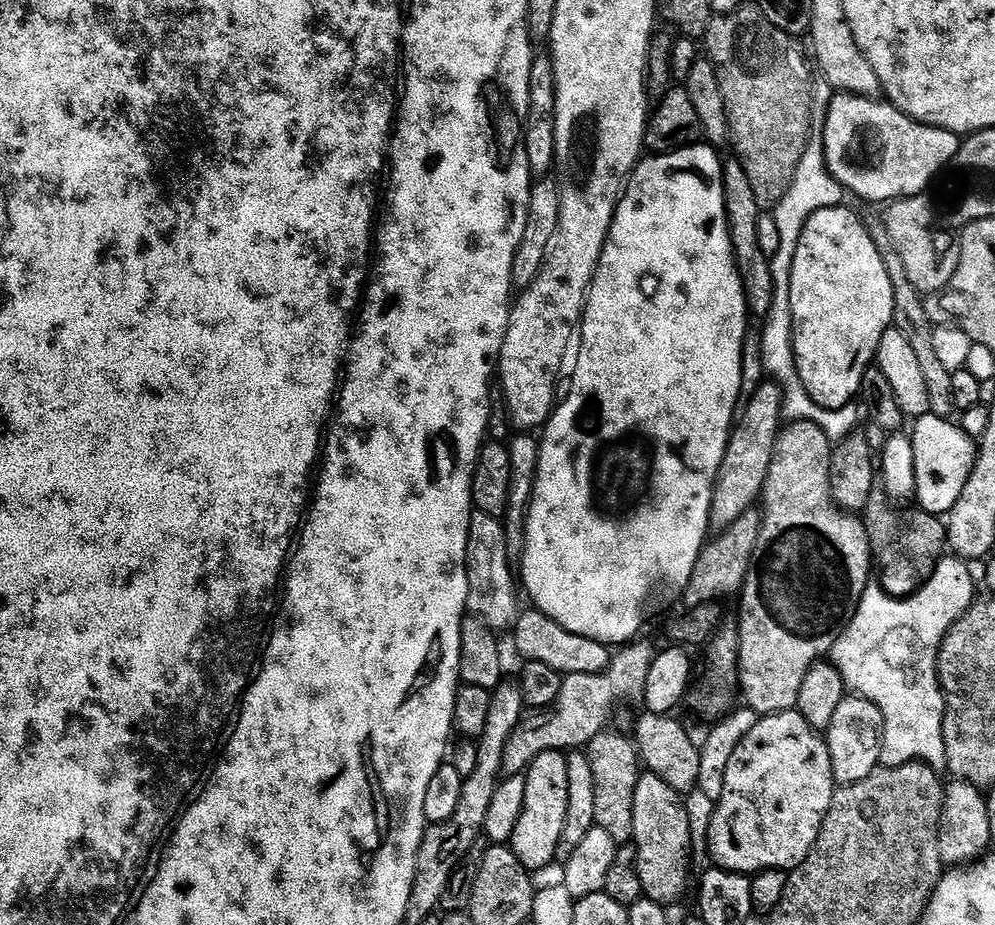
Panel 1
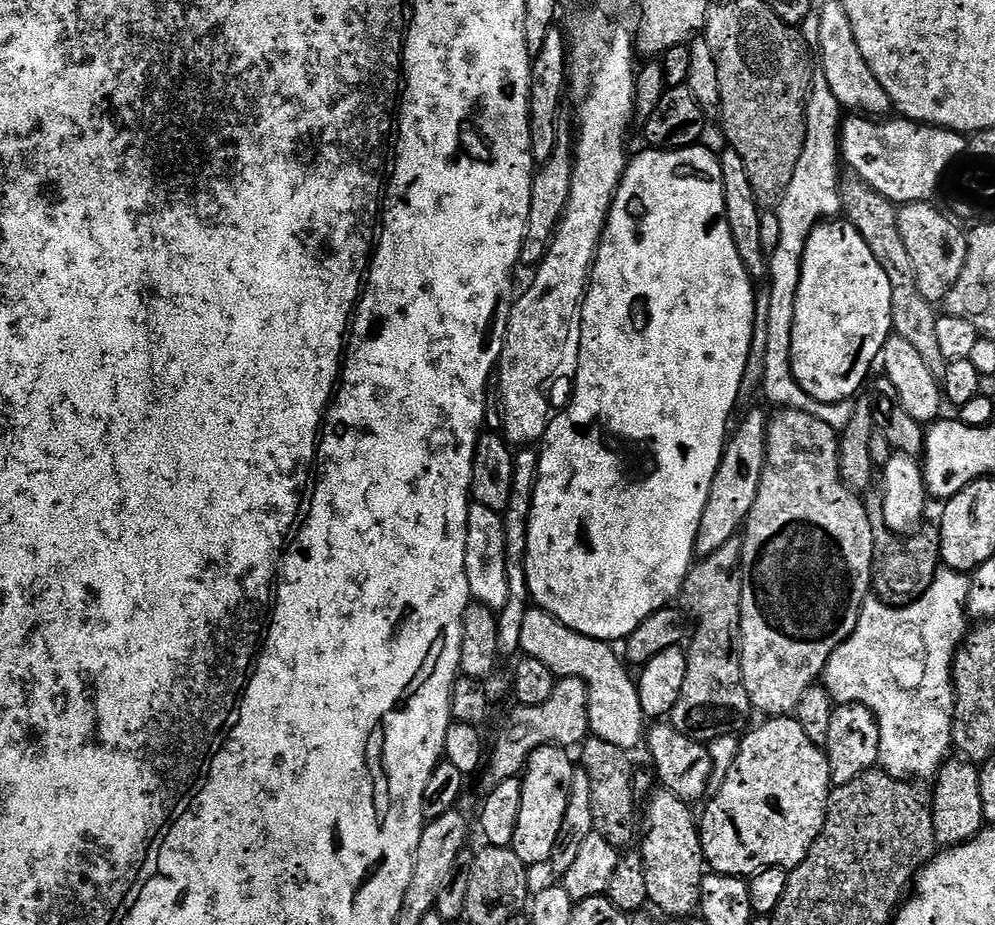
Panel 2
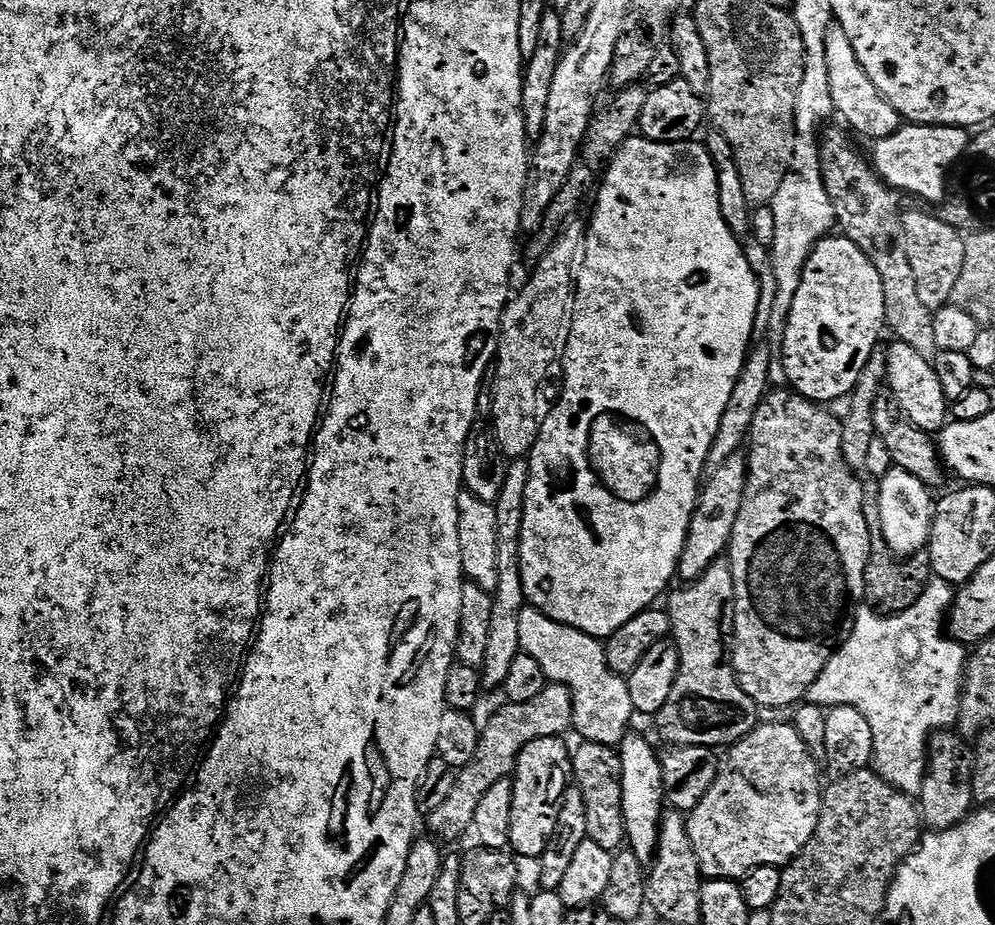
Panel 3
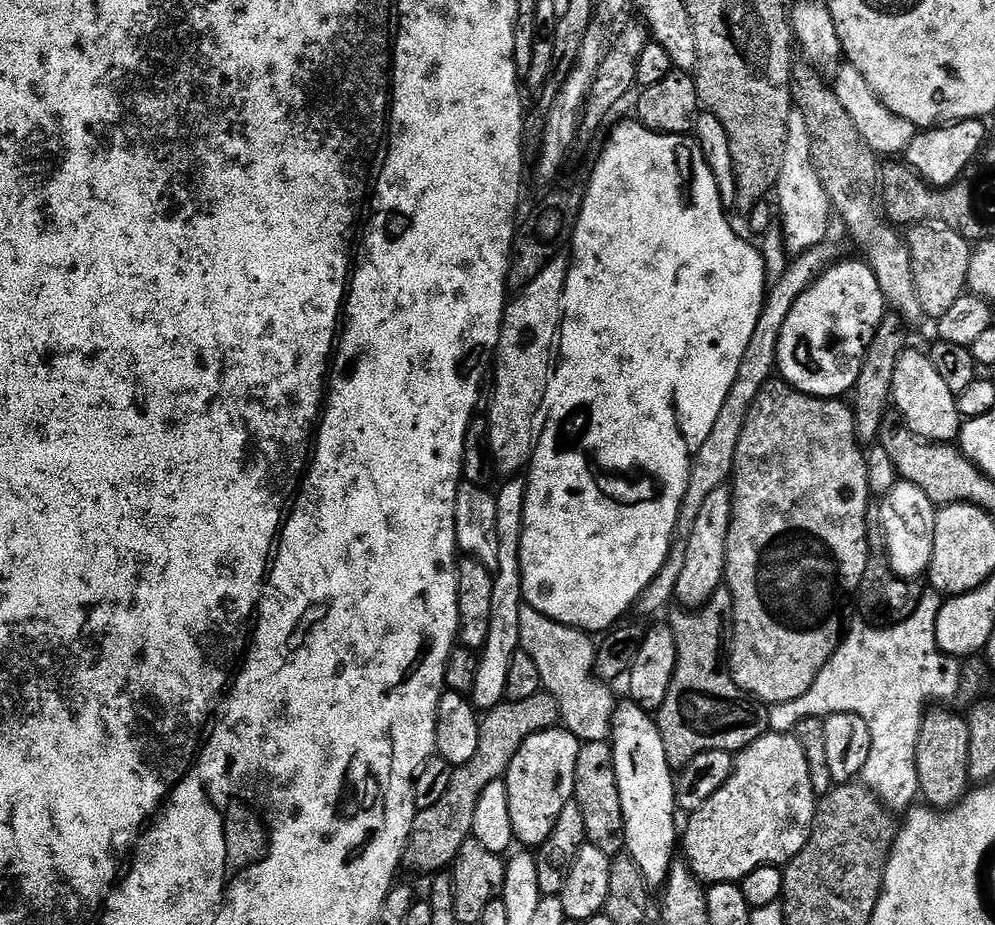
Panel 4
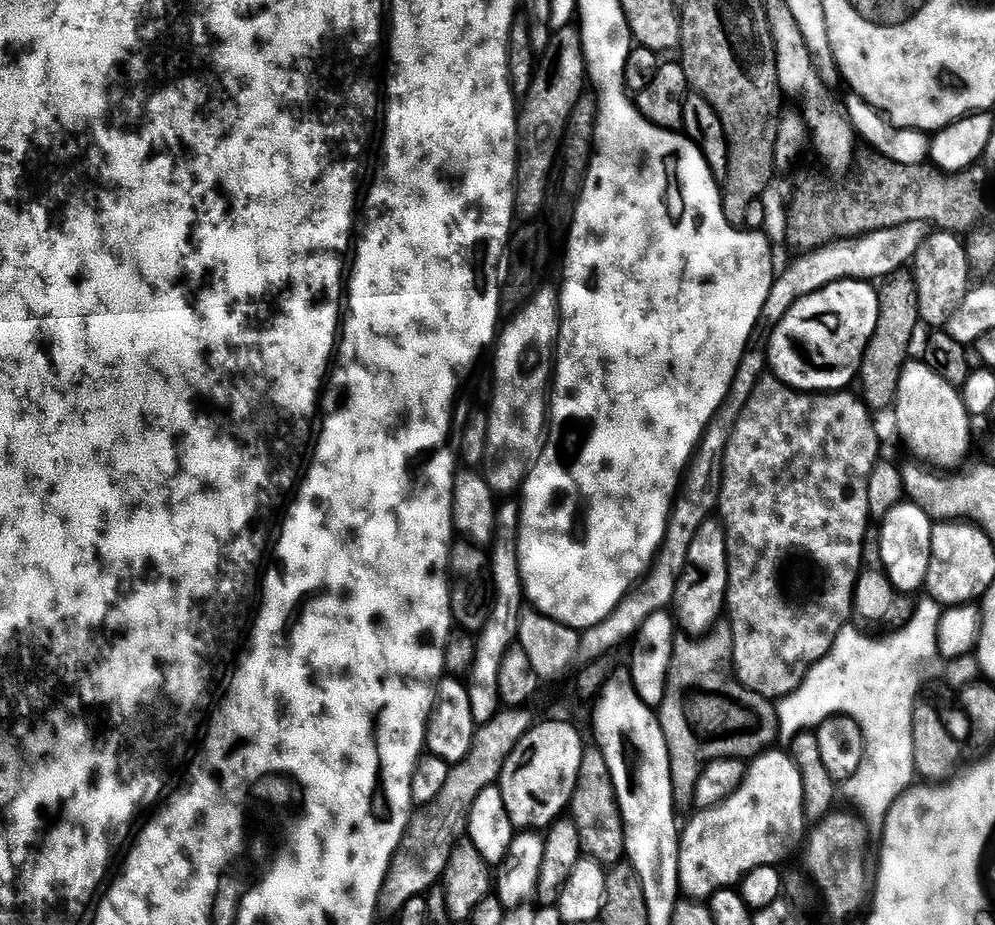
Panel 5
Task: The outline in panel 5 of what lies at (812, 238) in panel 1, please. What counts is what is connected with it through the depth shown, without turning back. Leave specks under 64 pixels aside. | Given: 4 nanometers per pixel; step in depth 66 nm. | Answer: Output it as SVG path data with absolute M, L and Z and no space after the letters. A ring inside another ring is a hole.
M836 280L830 286L802 298L782 318L768 341L768 363L771 371L783 384L799 388L801 392L838 392L857 379L863 354L878 326L879 291L866 280Z

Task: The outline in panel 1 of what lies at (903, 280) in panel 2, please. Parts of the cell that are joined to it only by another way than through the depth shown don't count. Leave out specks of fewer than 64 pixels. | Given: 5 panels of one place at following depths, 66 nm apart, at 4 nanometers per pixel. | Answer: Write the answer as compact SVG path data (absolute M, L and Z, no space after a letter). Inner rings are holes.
M885 251L884 261L886 262L886 270L890 274L890 282L894 286L892 322L898 331L906 334L906 342L910 342L914 354L918 357L918 363L922 366L922 375L926 377L926 390L930 394L931 415L951 417L954 412L952 395L950 394L950 378L953 372L946 369L941 359L937 357L937 352L934 351L934 338L932 337L934 321L932 322L931 318L928 317L927 310L924 309L925 297L908 281L906 266L902 264L902 258L897 252Z

